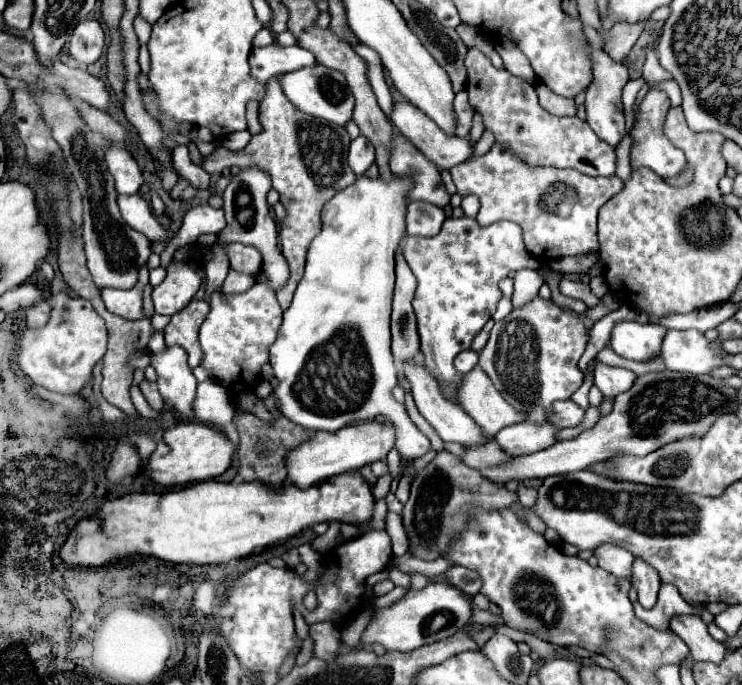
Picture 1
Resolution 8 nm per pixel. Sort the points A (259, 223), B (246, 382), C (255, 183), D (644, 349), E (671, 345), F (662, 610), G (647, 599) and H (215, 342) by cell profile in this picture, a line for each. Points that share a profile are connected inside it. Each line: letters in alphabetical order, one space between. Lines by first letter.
A C
B H
D
E
F
G

